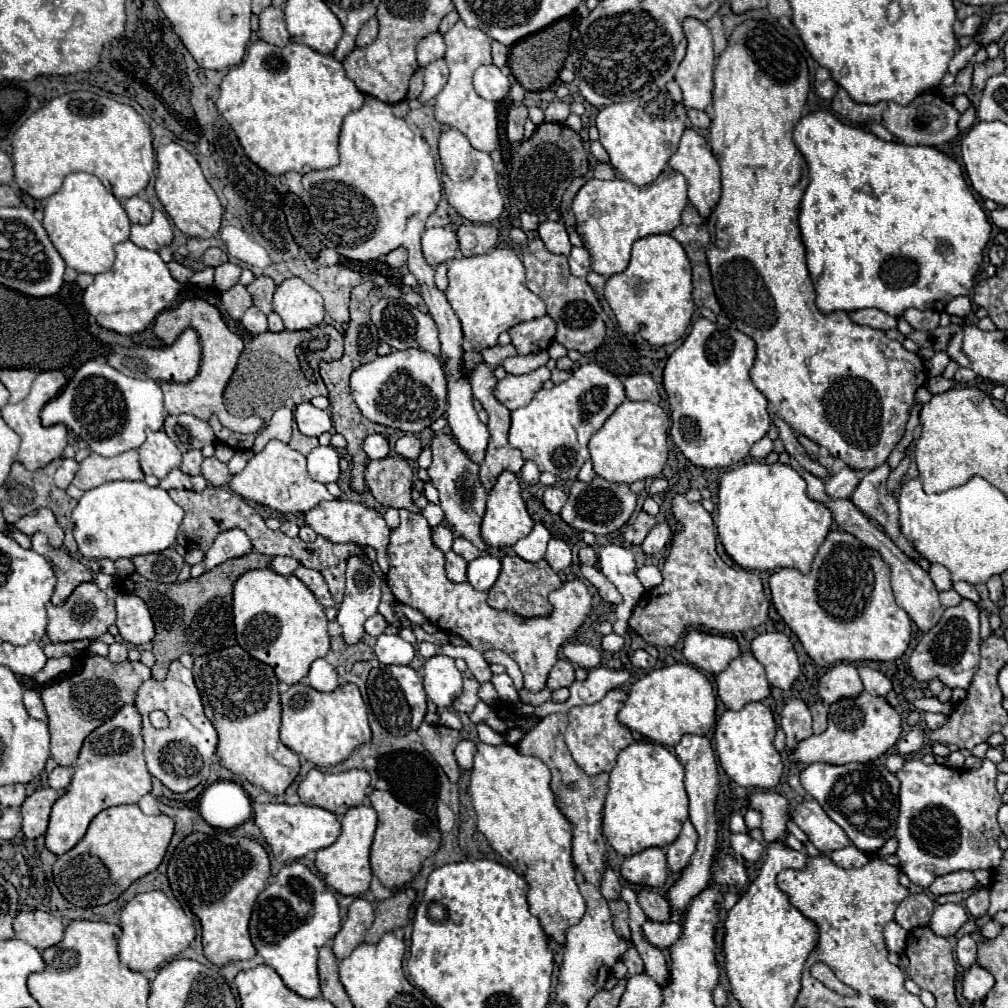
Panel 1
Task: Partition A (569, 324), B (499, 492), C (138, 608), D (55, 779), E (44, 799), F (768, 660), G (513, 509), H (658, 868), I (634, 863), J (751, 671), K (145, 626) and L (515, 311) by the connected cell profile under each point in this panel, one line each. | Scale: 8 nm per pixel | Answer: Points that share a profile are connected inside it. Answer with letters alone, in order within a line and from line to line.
A
B G
C K
D
E
F
H I
J
L

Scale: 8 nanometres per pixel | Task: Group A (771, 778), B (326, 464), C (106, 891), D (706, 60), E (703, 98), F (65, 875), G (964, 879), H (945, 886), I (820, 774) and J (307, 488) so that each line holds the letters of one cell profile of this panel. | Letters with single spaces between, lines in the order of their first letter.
A
B
C F
D E
G H
I
J

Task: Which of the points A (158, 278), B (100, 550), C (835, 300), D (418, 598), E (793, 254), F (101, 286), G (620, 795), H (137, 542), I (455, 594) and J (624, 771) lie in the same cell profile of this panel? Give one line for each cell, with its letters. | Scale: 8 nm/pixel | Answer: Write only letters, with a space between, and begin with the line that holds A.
A F
B H
C
D I
E
G J

